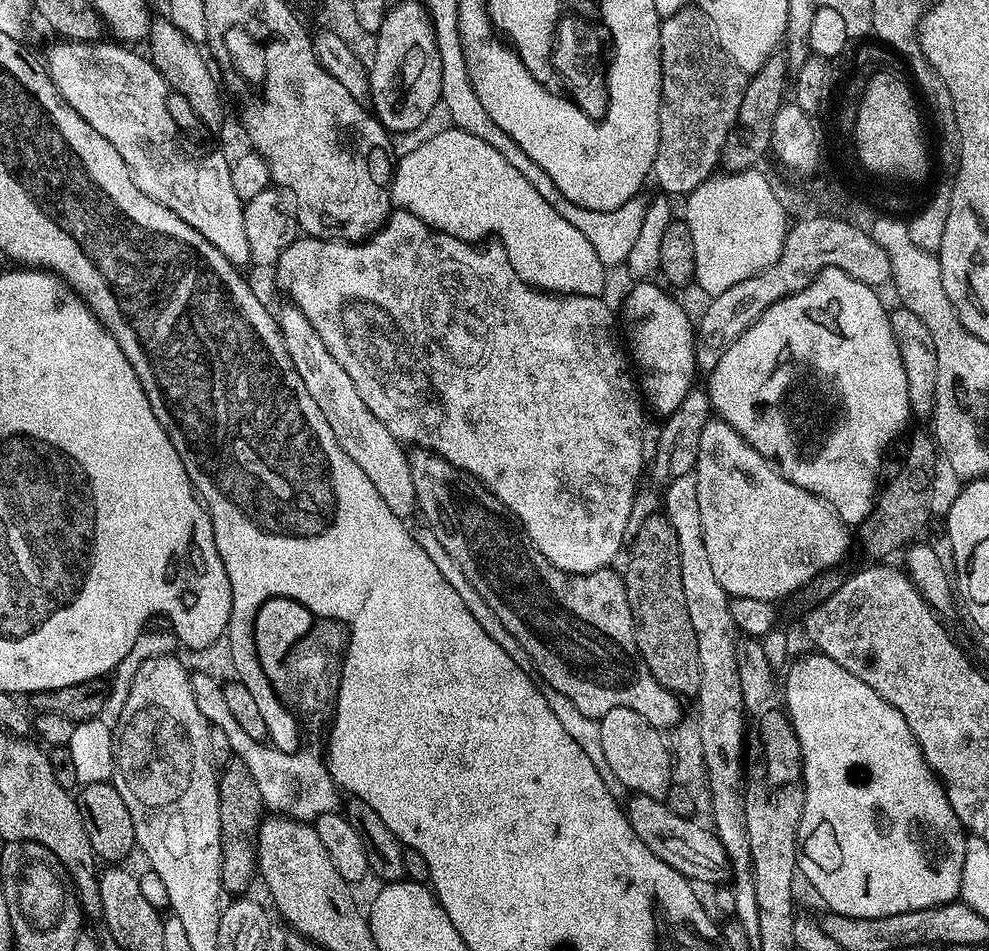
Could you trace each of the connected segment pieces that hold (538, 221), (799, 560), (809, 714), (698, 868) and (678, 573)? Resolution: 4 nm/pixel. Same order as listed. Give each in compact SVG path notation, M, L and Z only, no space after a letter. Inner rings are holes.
M448 126L445 132L436 132L429 140L422 141L417 148L410 149L395 165L390 191L392 203L397 209L414 214L423 224L435 228L438 232L445 232L454 238L469 242L484 242L480 240L486 239L487 236L497 236L500 239L497 240L499 247L503 248L505 254L510 258L510 266L516 271L518 278L522 278L534 288L569 296L600 296L606 288L606 280L580 280L581 232L575 226L570 226L570 222L566 222L566 218L562 218L558 214L558 210L554 210L554 206L550 206L550 202L546 202L546 198L542 198L542 194L538 194L538 190L534 190L534 186L530 186L530 182L526 182L526 178L522 178L522 174L518 174L518 170L514 170L514 166L510 166L510 162L506 162L506 158L502 158L502 154L498 154L498 150L494 150L494 146L482 142L482 138L474 138L474 134L466 134L466 130ZM560 248L568 248L568 252L576 252L576 280L560 280Z
M709 418L706 426L702 426L702 439L698 441L698 458L694 471L698 482L698 511L702 514L702 538L706 538L706 555L709 556L710 566L718 577L718 586L722 586L722 590L726 590L729 597L741 596L742 598L762 598L773 602L783 601L791 592L797 592L809 580L832 570L828 568L834 567L847 554L848 547L854 544L853 533L852 536L848 533L851 532L849 525L841 520L830 504L822 497L802 490L802 486L794 486L794 482L782 478L782 474L778 474L768 460L762 458L758 450L751 448L725 420Z
M811 655L802 657L789 670L788 681L782 685L782 700L800 743L800 758L804 761L804 809L796 839L799 875L804 875L809 886L824 899L825 909L854 918L882 918L886 914L906 914L906 910L926 910L953 903L959 897L962 886L962 866L966 862L968 836L958 814L954 814L954 806L950 806L950 798L939 776L926 762L910 726L906 726L906 718L902 718L902 714L898 714L898 710L894 710L890 702L870 690L870 686L866 686L862 678L854 678L850 670L842 670L838 662L828 656Z
M633 795L631 799L626 804L626 815L630 826L634 826L634 834L638 834L642 842L646 842L646 850L654 850L654 854L658 854L658 858L662 858L666 866L674 866L678 874L687 876L693 882L701 880L702 883L714 884L713 886L725 883L724 879L727 878L728 871L730 876L734 865L711 827L687 816L674 814L664 800L637 795Z
M648 516L626 548L628 561L622 567L626 598L636 629L636 645L654 678L666 690L681 697L695 697L700 690L698 638L686 610L686 590L682 590L682 561L678 559L678 534L667 516Z

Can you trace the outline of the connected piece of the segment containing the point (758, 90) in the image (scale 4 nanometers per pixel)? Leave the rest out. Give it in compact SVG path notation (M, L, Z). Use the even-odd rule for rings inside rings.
M778 54L764 64L762 70L749 77L746 90L743 92L742 105L738 118L727 135L720 155L721 169L728 174L751 171L764 156L767 157L772 145L774 117L785 101L784 88L788 74L787 61Z

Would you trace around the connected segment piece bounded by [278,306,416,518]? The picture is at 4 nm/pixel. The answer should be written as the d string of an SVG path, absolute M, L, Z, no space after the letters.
M287 306L278 312L280 332L284 335L286 350L290 354L290 362L294 362L294 370L298 370L298 378L306 382L306 390L310 390L310 398L318 402L318 410L330 422L330 430L334 430L334 438L338 438L338 446L354 458L354 462L370 478L370 483L376 487L382 502L394 510L394 514L401 518L408 518L416 508L416 491L414 482L410 478L408 452L405 445L397 440L378 418L374 418L372 408L362 402L362 394L358 394L358 386L350 382L350 374L334 362L334 354L326 350L322 338L310 326L306 314L300 308Z

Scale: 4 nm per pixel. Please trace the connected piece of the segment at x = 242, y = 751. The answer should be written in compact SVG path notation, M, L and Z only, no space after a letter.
M193 671L191 677L194 702L198 702L198 710L202 710L202 714L208 719L211 727L223 730L226 738L230 738L233 757L243 760L246 770L250 770L250 774L254 774L254 782L258 782L258 791L262 793L262 802L269 813L289 820L314 822L322 814L337 811L339 804L336 803L339 802L341 793L338 791L335 782L332 781L332 775L324 776L324 771L328 769L327 764L320 768L320 764L316 764L316 760L304 760L304 756L301 756L299 752L287 752L284 756L280 756L282 750L273 748L271 743L250 738L250 734L245 734L242 731L242 726L238 726L234 714L230 714L230 710L226 710L226 698L221 681L216 681L208 672Z

